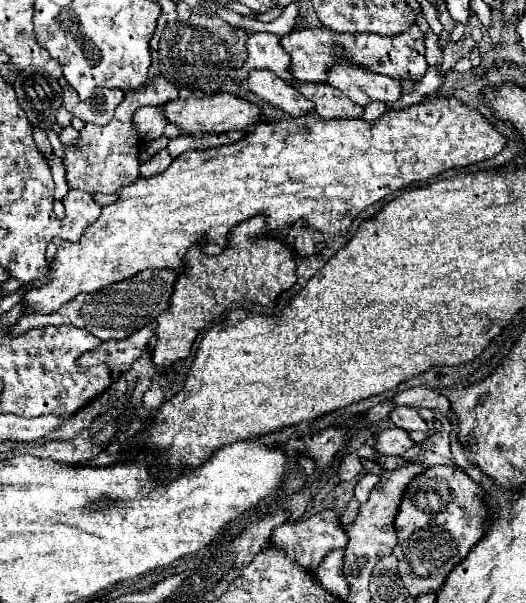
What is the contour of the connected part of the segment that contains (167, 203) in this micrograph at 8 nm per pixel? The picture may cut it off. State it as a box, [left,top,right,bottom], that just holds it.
[24,97,508,313]

